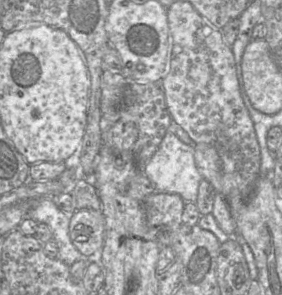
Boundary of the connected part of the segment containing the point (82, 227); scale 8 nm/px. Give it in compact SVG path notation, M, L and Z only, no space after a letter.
M77 210L70 215L69 237L86 258L94 259L105 238L105 219L100 210Z

